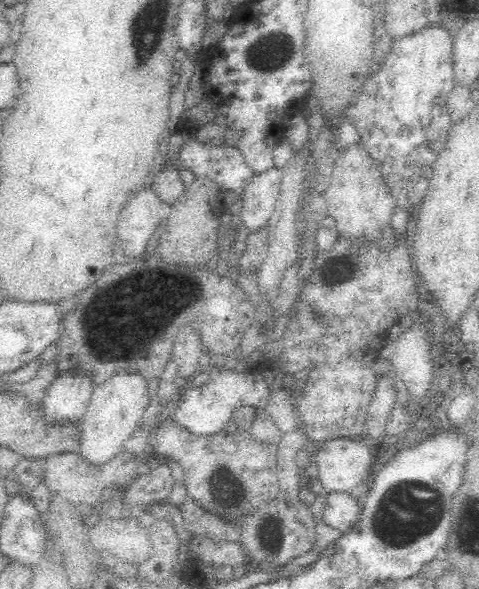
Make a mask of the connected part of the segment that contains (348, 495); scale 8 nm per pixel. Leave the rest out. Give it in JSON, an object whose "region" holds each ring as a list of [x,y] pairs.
{"region":[[[330,492],[326,495],[323,495],[320,499],[320,510],[322,512],[318,513],[322,520],[330,525],[333,529],[337,529],[338,531],[347,531],[351,525],[355,525],[357,523],[360,513],[362,512],[362,502],[357,501],[352,496],[353,492]]]}

